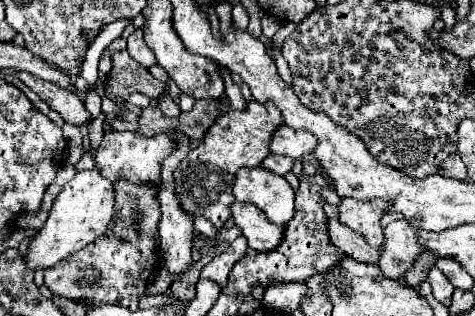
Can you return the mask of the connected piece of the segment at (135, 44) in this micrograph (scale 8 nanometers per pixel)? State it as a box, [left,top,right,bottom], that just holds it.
[127,30,157,68]

